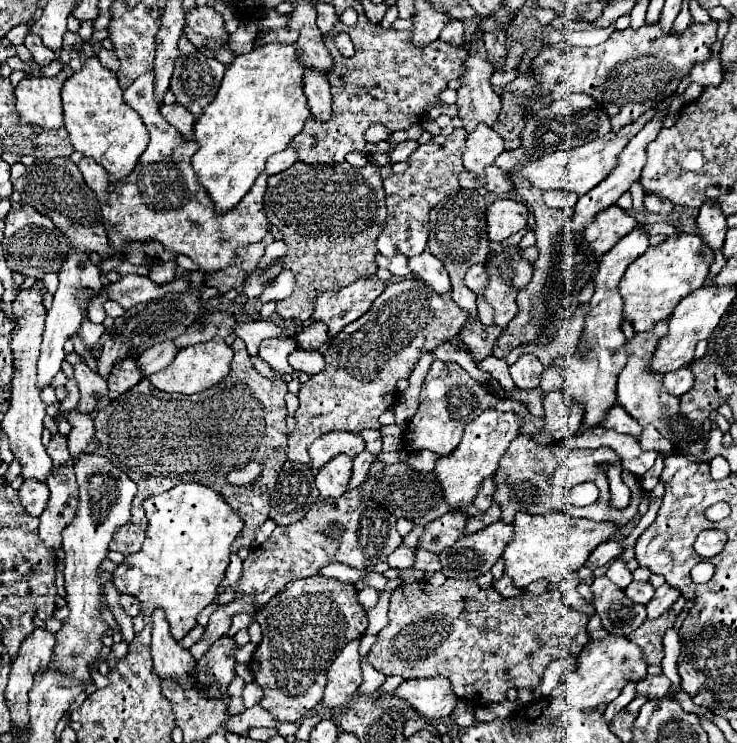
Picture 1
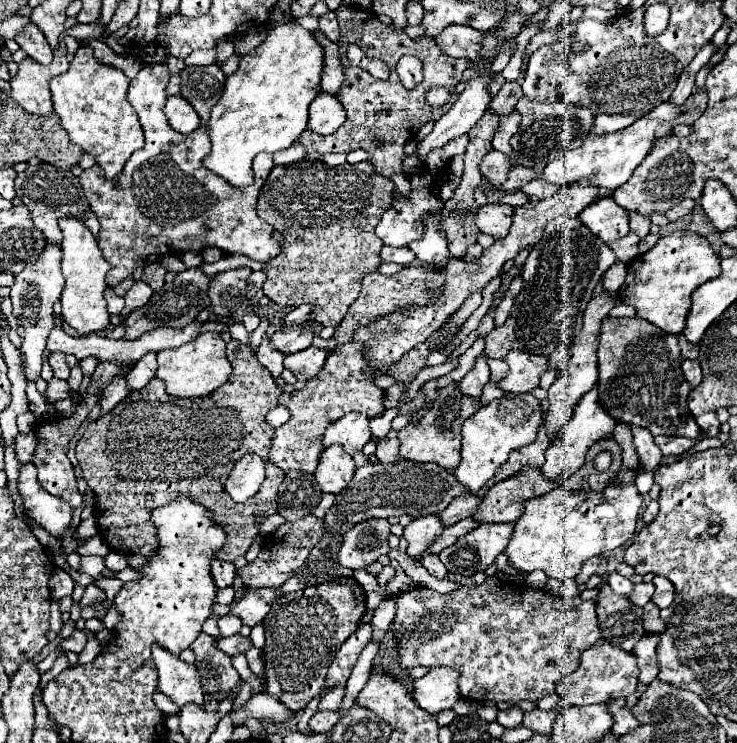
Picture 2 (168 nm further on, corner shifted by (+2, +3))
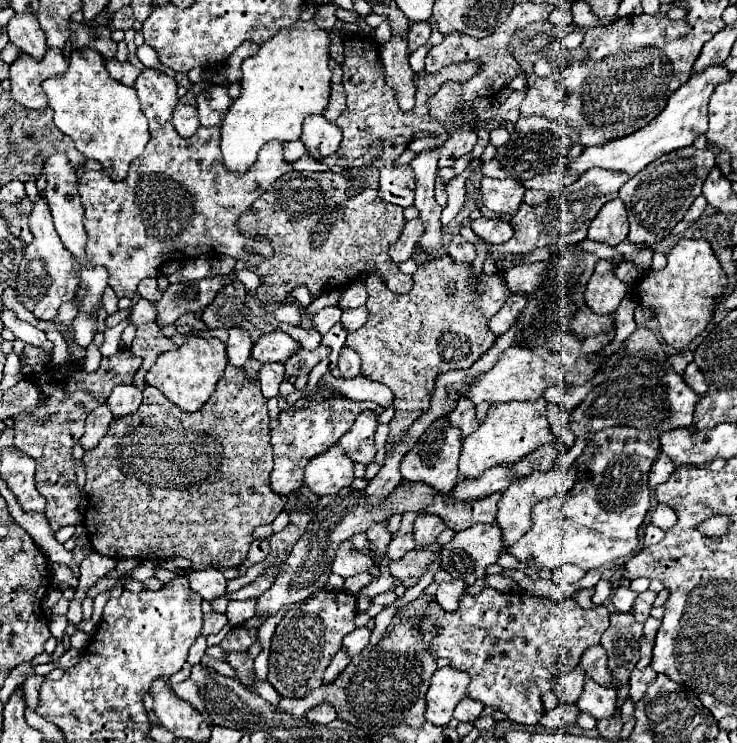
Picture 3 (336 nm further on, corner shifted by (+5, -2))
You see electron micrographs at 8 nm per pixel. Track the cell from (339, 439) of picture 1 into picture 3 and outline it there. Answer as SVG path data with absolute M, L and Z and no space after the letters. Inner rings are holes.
M363 410L351 430L347 430L337 446L347 454L351 462L369 464L375 458L375 446L373 446L373 434L375 434L375 414L373 410Z

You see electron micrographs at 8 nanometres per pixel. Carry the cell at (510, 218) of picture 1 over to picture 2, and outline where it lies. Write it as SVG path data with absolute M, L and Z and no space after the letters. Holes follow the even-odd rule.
M494 203L494 205L484 205L478 209L476 213L476 227L482 231L482 233L488 233L492 235L494 239L502 239L508 235L510 231L510 225L512 225L512 207L510 205L500 205L500 203Z

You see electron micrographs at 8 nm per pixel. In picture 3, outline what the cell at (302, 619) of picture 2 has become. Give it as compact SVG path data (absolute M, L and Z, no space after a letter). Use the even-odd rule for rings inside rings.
M321 590L315 596L307 598L307 602L301 602L301 606L291 608L277 624L271 640L267 674L271 686L287 698L303 698L319 688L329 660L341 650L343 636L355 630L355 614L357 598L345 590Z

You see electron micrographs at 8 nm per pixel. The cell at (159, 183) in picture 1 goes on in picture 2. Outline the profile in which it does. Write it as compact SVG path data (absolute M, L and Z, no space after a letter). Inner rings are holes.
M158 63L144 65L132 79L128 101L140 117L146 145L126 161L122 173L112 181L96 173L94 167L80 175L90 209L100 221L98 245L104 259L112 265L106 277L108 287L116 287L120 281L132 277L136 267L144 267L146 257L154 253L174 255L218 247L224 253L242 253L266 263L282 251L280 243L274 239L274 229L256 215L258 191L274 167L272 155L262 153L256 157L254 185L246 189L232 187L222 177L210 173L202 163L204 155L210 153L208 125L200 125L190 135L182 135L170 127L162 111L168 99L168 81L168 67Z

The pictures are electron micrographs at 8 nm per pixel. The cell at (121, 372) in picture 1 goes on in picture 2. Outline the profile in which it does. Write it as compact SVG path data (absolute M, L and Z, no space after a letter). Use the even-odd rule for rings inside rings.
M114 377L114 379L106 385L106 389L104 389L102 397L100 397L100 411L102 411L100 415L110 413L126 395L128 395L126 379L124 379L124 377Z

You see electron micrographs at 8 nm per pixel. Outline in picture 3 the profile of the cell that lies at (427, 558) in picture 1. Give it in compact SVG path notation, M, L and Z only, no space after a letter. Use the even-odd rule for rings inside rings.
M439 568L433 576L433 580L439 584L439 590L435 594L435 600L447 610L453 612L459 606L459 596L465 594L467 584L463 584L463 580L455 580L451 578L443 568Z

